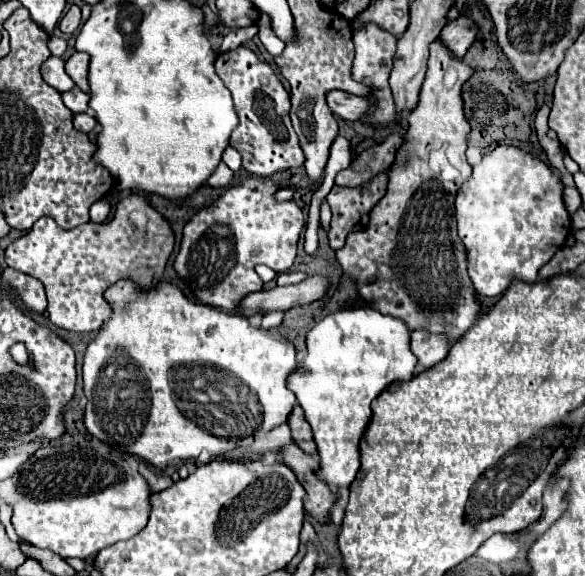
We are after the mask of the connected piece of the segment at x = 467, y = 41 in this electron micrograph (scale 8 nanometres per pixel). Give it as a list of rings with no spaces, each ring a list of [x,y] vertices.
[[[459,16],[457,20],[449,22],[441,30],[439,40],[443,42],[443,46],[447,46],[451,50],[451,54],[455,54],[455,58],[463,58],[475,40],[475,34],[477,34],[477,28],[475,28],[473,20],[467,16]]]

